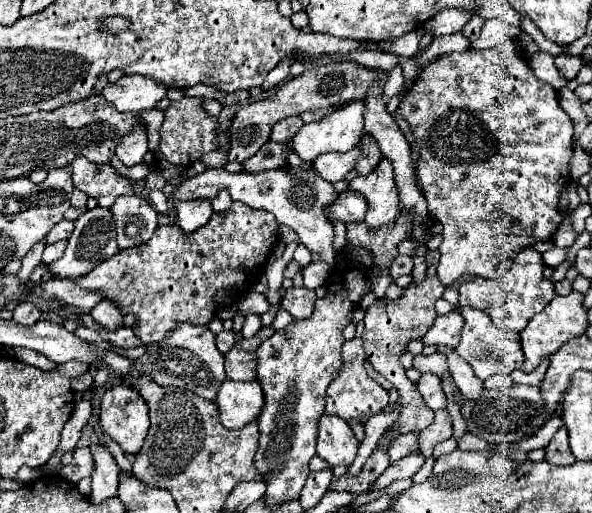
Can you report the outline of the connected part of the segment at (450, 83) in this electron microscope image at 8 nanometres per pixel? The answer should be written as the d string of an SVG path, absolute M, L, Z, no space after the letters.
M507 38L505 44L497 48L470 48L463 54L447 54L439 62L431 62L419 76L419 80L413 84L411 92L405 96L405 100L399 104L401 116L411 124L419 148L421 148L421 158L419 158L419 184L425 192L427 204L429 204L429 214L437 218L443 224L443 244L439 248L441 260L437 264L437 276L445 286L451 286L455 280L459 280L465 274L477 274L483 278L499 278L507 274L511 268L515 256L519 250L525 250L537 242L547 242L551 240L553 232L561 224L561 208L559 208L559 198L561 190L569 184L569 158L573 154L573 122L571 118L563 112L557 100L557 92L535 78L535 74L529 68L527 58L523 58L517 48L515 48L515 38Z

